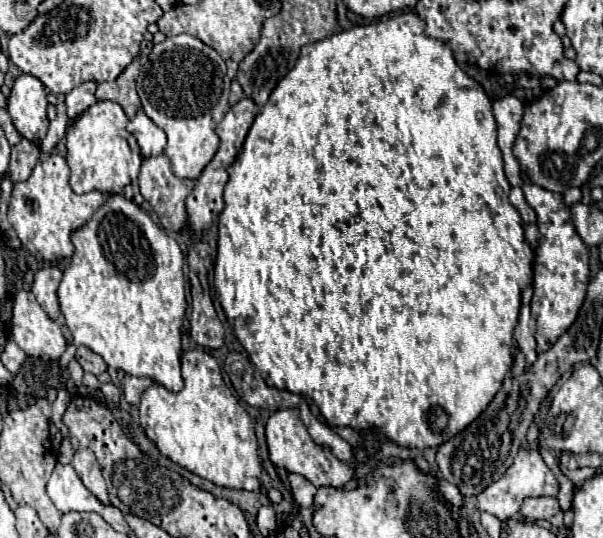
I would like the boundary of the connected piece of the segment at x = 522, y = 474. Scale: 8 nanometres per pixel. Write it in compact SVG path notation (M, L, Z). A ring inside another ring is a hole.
M521 449L513 461L513 465L507 469L507 473L495 481L493 485L489 485L483 493L477 495L477 507L479 511L491 513L497 519L509 519L513 515L517 515L519 505L523 503L523 499L527 497L541 497L541 495L549 495L549 497L557 497L559 485L551 473L551 469L545 465L545 461L541 459L539 451L527 451Z

